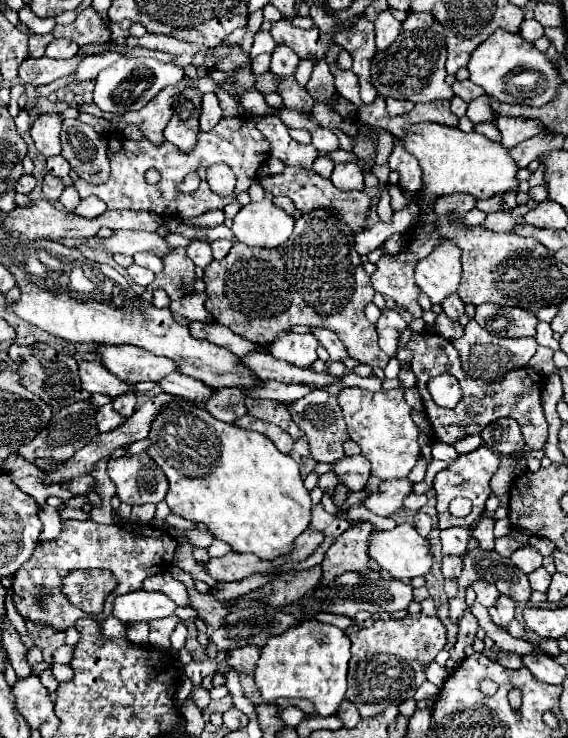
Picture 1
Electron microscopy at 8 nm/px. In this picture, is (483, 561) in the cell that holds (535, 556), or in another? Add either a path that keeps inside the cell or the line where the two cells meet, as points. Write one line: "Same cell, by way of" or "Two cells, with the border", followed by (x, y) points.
Two cells, with the border (510, 559), (518, 568), (520, 568), (522, 572), (524, 572), (524, 574), (528, 575)

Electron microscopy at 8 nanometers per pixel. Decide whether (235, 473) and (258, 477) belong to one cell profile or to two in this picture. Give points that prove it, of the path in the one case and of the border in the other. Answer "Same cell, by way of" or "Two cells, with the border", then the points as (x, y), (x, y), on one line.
Same cell, by way of (247, 478)

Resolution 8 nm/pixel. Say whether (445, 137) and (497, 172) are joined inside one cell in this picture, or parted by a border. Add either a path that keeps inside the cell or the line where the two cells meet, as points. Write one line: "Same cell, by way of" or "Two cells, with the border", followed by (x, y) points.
Same cell, by way of (468, 165)

